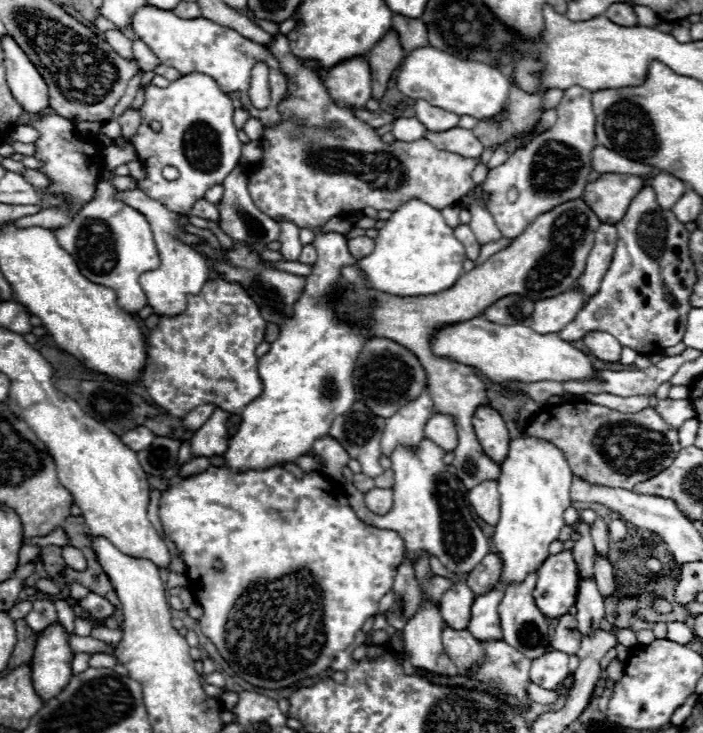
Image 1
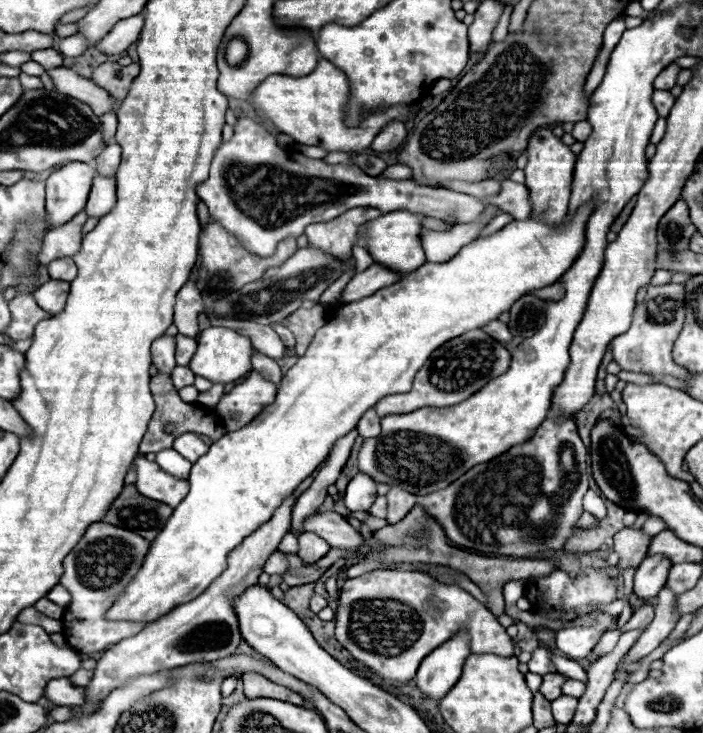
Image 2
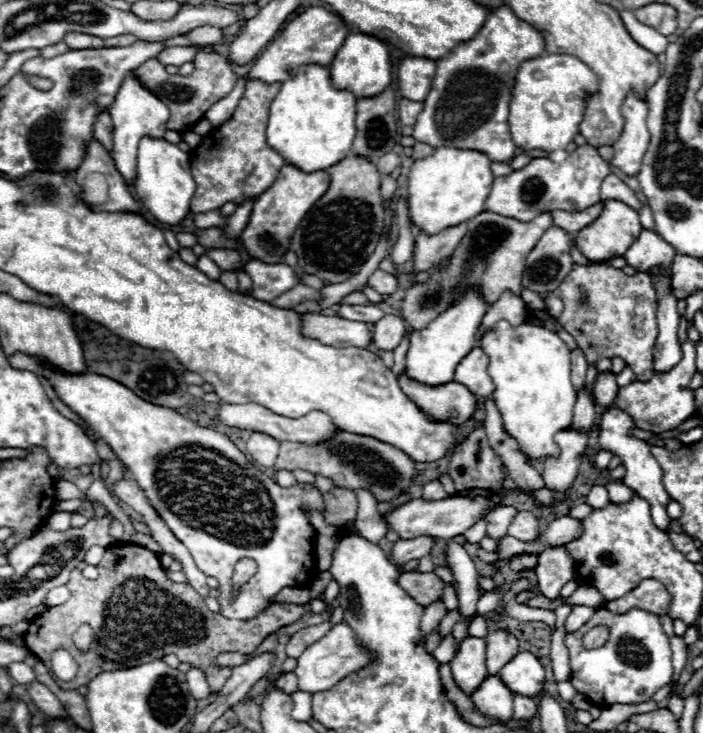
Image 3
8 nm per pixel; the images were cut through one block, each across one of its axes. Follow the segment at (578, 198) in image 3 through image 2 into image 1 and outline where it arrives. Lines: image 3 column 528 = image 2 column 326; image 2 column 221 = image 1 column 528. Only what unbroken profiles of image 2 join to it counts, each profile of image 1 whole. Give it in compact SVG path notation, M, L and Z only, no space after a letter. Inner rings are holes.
M572 86L564 92L556 110L556 124L532 140L526 148L514 152L504 164L492 168L482 184L488 196L488 210L504 238L520 236L522 230L534 220L534 216L548 212L566 200L580 198L584 186L588 184L588 174L592 172L590 152L596 146L592 92L580 86ZM510 186L518 188L518 200L514 204L506 198Z

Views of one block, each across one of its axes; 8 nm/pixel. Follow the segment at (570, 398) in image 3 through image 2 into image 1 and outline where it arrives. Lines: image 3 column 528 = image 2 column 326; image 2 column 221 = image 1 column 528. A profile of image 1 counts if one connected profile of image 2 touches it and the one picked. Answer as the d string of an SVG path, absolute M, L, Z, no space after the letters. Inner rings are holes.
M520 436L510 442L506 460L500 466L498 492L500 492L500 520L494 526L492 542L502 558L502 584L518 584L530 572L538 572L550 556L548 546L558 538L564 526L564 510L570 500L572 470L562 452L538 438Z

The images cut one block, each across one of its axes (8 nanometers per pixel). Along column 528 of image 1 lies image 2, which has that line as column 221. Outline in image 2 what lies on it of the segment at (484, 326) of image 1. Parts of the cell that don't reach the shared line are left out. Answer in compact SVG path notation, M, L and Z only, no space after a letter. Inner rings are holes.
M206 328L200 332L200 342L198 342L198 350L190 360L190 368L192 372L196 372L196 376L202 376L206 380L210 380L212 384L216 382L234 382L238 378L242 378L244 374L248 374L252 370L250 364L250 354L252 354L252 342L246 336L240 336L238 332L230 330L230 328Z

